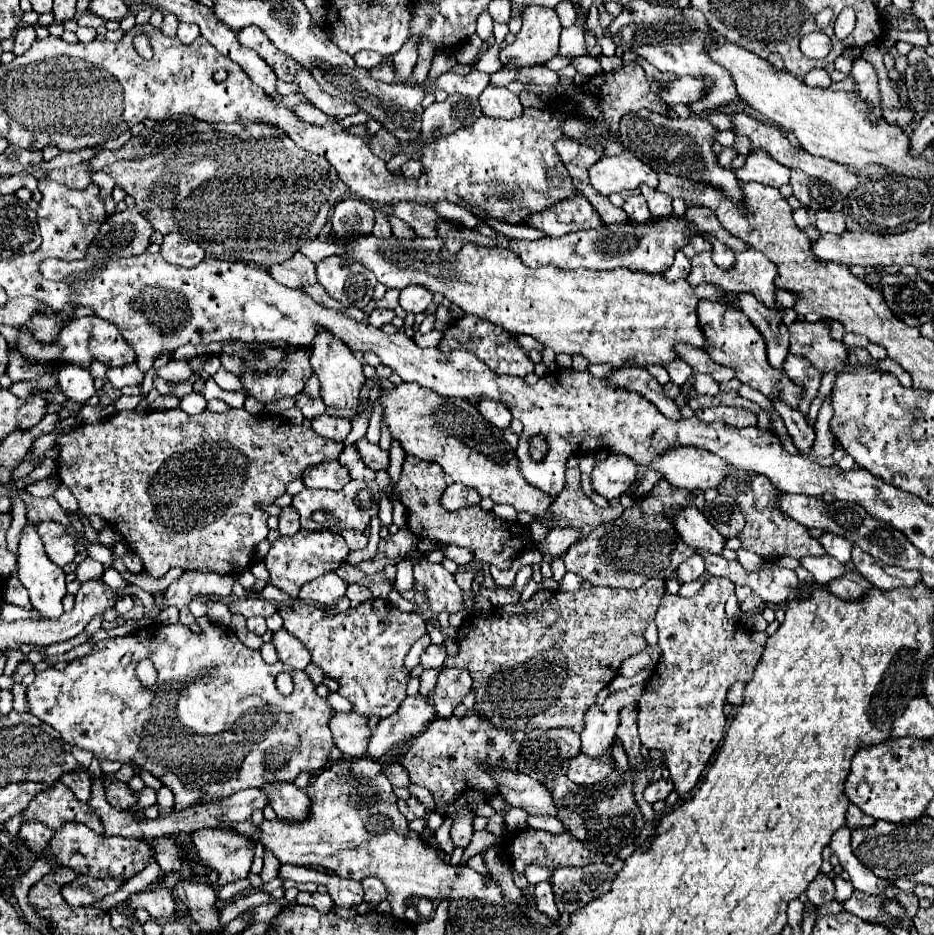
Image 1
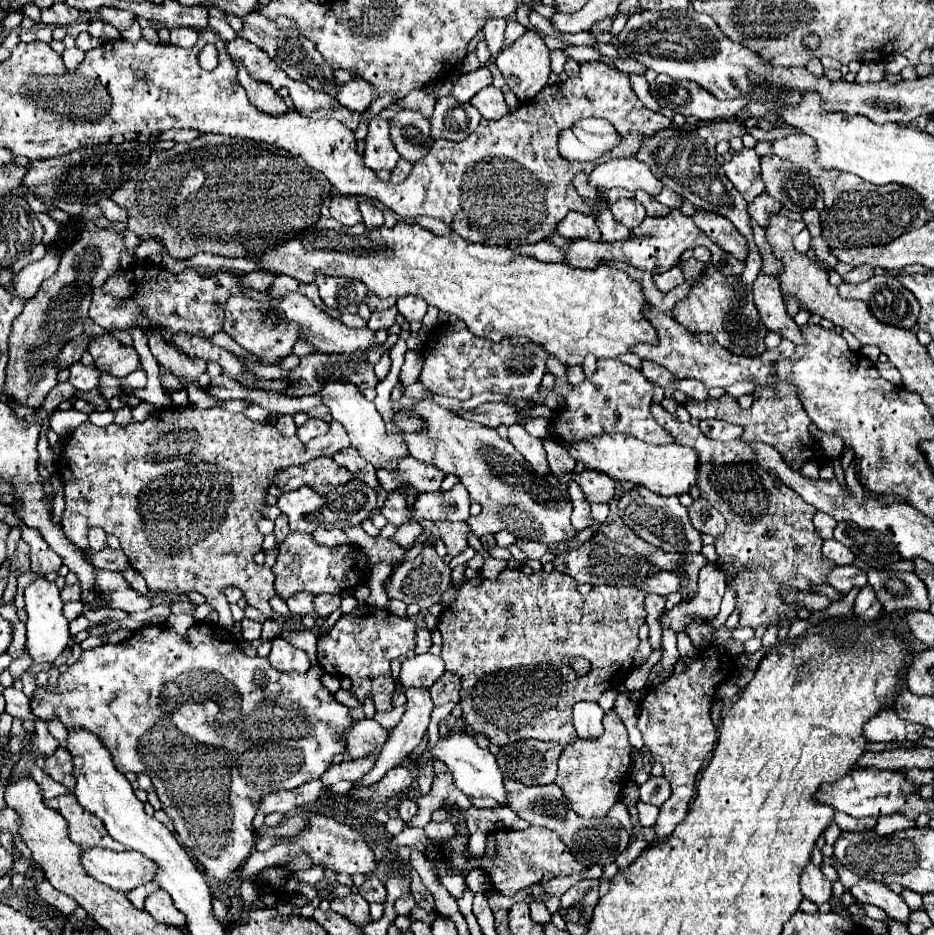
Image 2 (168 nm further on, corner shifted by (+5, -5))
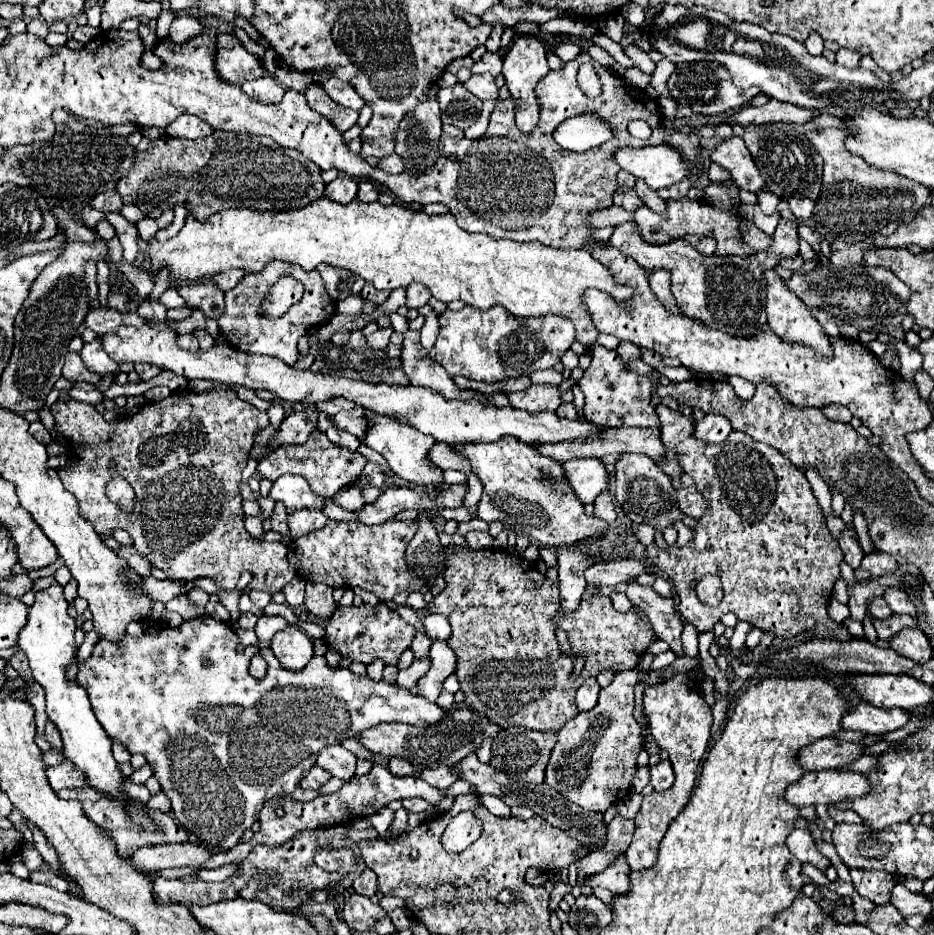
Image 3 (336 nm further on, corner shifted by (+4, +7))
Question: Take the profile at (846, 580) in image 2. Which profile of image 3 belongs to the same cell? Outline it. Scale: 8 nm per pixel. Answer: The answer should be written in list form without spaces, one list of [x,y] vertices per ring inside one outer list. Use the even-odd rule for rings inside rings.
[[[868,554],[864,556],[862,564],[860,564],[862,570],[868,570],[872,576],[886,576],[886,574],[892,574],[896,570],[896,560],[888,554]]]

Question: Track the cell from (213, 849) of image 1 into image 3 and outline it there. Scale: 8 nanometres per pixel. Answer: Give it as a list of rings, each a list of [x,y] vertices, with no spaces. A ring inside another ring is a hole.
[[[200,616],[200,618],[188,620],[178,628],[170,628],[166,624],[160,624],[160,626],[154,628],[154,632],[146,630],[140,636],[124,634],[124,638],[120,642],[110,642],[106,638],[102,638],[96,644],[92,656],[80,662],[78,684],[88,692],[88,698],[92,702],[92,710],[94,710],[98,722],[106,728],[108,736],[112,740],[118,740],[130,754],[142,754],[148,760],[154,776],[158,778],[158,782],[162,786],[162,792],[172,802],[172,814],[180,822],[180,826],[186,828],[208,850],[218,850],[218,852],[232,850],[242,840],[244,832],[258,820],[258,814],[260,814],[266,800],[270,800],[270,798],[274,798],[282,792],[286,792],[286,794],[294,792],[294,788],[298,786],[302,776],[306,772],[310,772],[310,768],[316,764],[318,752],[322,748],[326,748],[330,744],[340,744],[344,738],[354,738],[362,730],[378,726],[382,722],[404,722],[404,724],[412,724],[416,728],[430,728],[434,724],[440,724],[446,718],[446,712],[440,706],[436,706],[436,704],[432,704],[432,702],[428,702],[428,700],[424,700],[424,698],[420,698],[420,696],[416,696],[416,694],[412,694],[412,692],[408,692],[400,686],[388,684],[384,680],[374,682],[368,676],[358,678],[348,668],[330,668],[328,662],[326,662],[326,656],[314,656],[302,670],[296,670],[296,672],[286,670],[286,668],[280,666],[280,662],[276,660],[276,656],[270,648],[242,646],[240,638],[236,636],[236,632],[226,622],[214,620],[210,616]],[[254,654],[264,656],[264,660],[268,662],[268,674],[264,676],[264,680],[256,680],[248,672],[248,664],[250,664],[250,658]]]

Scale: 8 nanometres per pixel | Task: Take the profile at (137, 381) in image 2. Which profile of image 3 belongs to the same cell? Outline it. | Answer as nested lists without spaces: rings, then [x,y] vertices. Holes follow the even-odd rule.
[[[136,364],[134,368],[142,380],[150,380],[162,372],[158,366],[152,366],[152,364]]]

